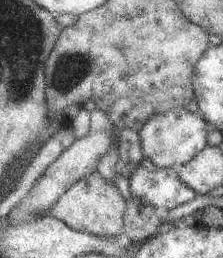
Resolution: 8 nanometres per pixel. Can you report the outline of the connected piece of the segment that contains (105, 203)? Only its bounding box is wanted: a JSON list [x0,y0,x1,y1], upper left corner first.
[48,172,126,236]

